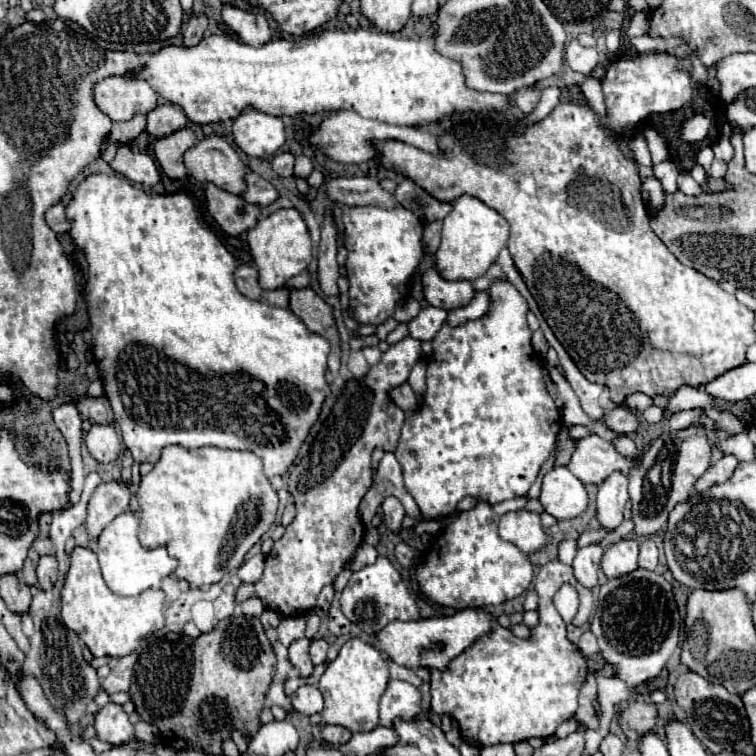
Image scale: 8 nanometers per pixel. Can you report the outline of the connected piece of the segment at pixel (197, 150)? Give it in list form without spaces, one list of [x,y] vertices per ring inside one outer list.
[[[208,136],[194,144],[186,150],[184,164],[198,182],[212,182],[234,196],[246,192],[246,166],[222,136]]]

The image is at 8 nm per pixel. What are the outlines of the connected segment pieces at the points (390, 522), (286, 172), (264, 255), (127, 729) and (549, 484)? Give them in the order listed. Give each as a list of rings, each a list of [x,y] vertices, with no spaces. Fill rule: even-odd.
[[[388,496],[388,498],[382,502],[382,512],[384,512],[384,522],[386,522],[388,530],[398,532],[398,530],[402,528],[402,518],[406,516],[404,506],[400,504],[400,500],[394,498],[394,496]]]
[[[288,152],[274,156],[274,160],[272,160],[272,170],[274,170],[278,176],[282,176],[282,178],[290,178],[292,172],[294,172],[294,156],[288,154]]]
[[[296,208],[278,210],[268,218],[260,218],[258,224],[248,232],[248,246],[252,260],[258,268],[258,284],[264,290],[278,290],[290,278],[306,270],[308,262],[312,260],[312,242],[306,228],[306,222],[298,214]]]
[[[108,702],[94,720],[94,728],[96,728],[96,736],[102,742],[108,744],[122,744],[130,738],[134,738],[134,726],[130,724],[126,712],[122,710],[122,706]]]
[[[558,466],[546,472],[538,500],[544,512],[556,520],[568,520],[586,510],[588,494],[584,484],[566,466]]]

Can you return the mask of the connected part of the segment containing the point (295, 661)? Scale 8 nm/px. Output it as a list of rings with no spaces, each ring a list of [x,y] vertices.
[[[302,638],[288,648],[290,650],[290,662],[292,662],[292,666],[296,666],[300,670],[302,678],[312,676],[312,672],[314,672],[314,664],[308,656],[308,646],[310,646],[310,640]]]

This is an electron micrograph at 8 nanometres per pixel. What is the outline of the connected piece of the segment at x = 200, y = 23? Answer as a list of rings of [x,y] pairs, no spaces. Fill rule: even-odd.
[[[192,16],[188,22],[188,28],[184,32],[184,46],[192,48],[202,40],[202,34],[208,26],[208,18],[206,16]]]

